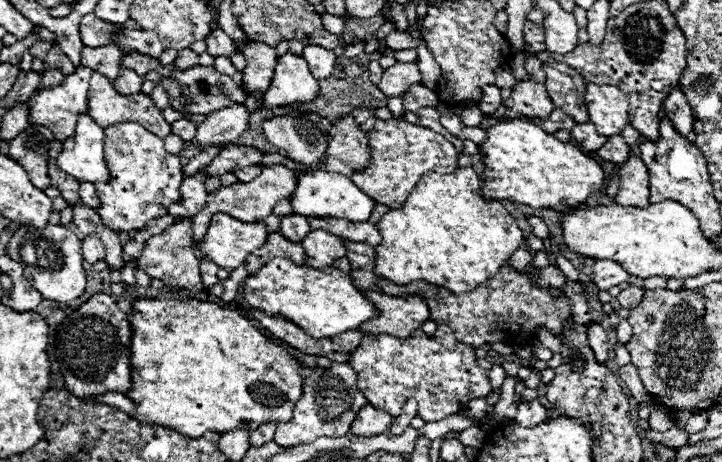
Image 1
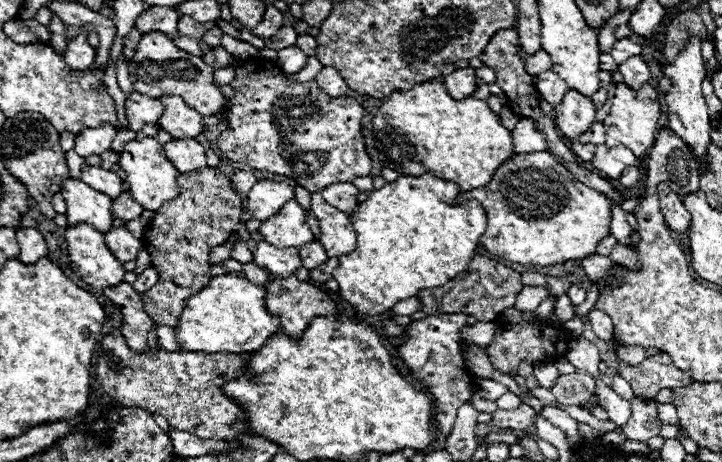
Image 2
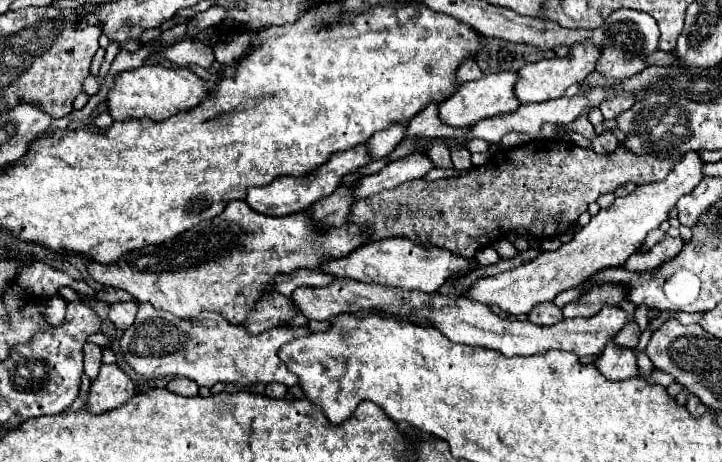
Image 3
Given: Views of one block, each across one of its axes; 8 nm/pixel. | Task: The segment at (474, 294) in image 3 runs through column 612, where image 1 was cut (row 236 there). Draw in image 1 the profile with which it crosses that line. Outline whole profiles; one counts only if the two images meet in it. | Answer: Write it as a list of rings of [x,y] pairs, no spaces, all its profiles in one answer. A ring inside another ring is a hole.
[[[214,214],[208,232],[200,240],[200,250],[220,268],[234,270],[266,242],[266,236],[264,222],[246,224],[228,214]]]

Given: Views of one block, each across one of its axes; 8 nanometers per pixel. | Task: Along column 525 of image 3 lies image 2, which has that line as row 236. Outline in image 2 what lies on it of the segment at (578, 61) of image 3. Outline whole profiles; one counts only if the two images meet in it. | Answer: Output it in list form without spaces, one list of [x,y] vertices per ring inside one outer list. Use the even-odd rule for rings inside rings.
[[[88,224],[78,228],[66,228],[68,252],[74,266],[74,272],[94,288],[112,288],[118,282],[124,282],[124,266],[110,254],[104,234],[94,230]]]

